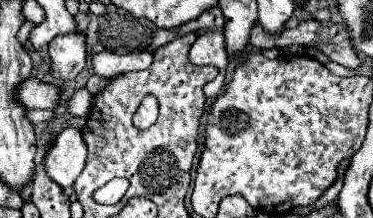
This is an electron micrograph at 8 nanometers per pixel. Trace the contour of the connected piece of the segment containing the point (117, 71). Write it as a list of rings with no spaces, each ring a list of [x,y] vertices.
[[[96,53],[92,55],[92,69],[96,75],[104,79],[118,77],[122,73],[146,69],[152,63],[152,53],[126,53],[126,55],[112,55],[112,53]]]

